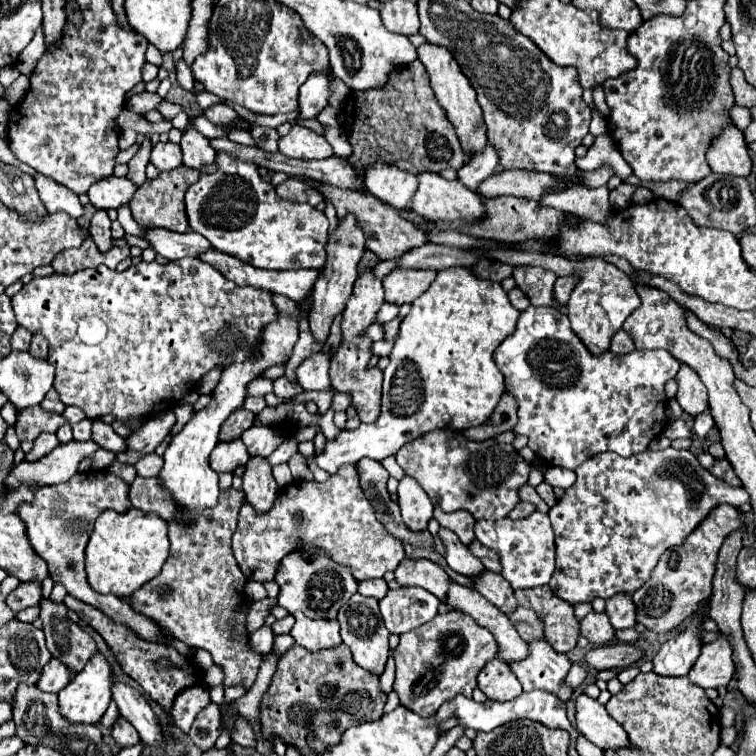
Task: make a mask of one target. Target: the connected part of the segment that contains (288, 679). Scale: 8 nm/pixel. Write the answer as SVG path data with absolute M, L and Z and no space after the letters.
M344 643L334 649L318 651L318 653L310 653L310 651L304 651L298 645L294 645L278 661L278 669L274 673L270 689L262 699L260 721L262 721L262 729L264 729L264 735L268 741L272 741L272 735L276 733L284 739L284 743L294 743L300 749L300 753L304 755L304 751L324 751L324 747L328 747L328 743L338 743L344 729L348 729L356 723L380 719L386 701L388 701L386 693L380 689L380 677L358 667L354 663L348 647L344 647Z

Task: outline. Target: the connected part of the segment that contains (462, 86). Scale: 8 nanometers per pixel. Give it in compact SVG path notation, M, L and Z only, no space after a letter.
M426 43L422 47L416 49L418 51L418 59L424 63L428 75L430 75L430 87L434 89L436 101L440 107L444 107L446 117L452 121L458 139L462 143L462 149L474 157L478 153L482 153L488 145L488 137L486 137L486 125L482 119L482 109L476 101L476 91L472 89L470 81L466 79L466 75L460 71L458 63L452 59L452 55L448 55L448 51L444 51L444 47L434 45L434 43Z

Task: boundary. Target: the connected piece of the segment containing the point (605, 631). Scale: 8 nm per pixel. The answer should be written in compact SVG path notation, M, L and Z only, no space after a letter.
M592 611L580 623L582 623L580 625L582 637L586 637L590 643L604 645L604 643L608 643L614 637L614 627L610 625L610 619L608 619L606 613Z

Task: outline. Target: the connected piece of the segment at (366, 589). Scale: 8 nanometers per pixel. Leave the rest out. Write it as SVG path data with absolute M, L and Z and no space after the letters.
M370 579L370 581L362 581L358 585L358 593L370 595L370 597L376 597L376 599L380 599L386 591L388 591L388 585L386 585L384 579Z

